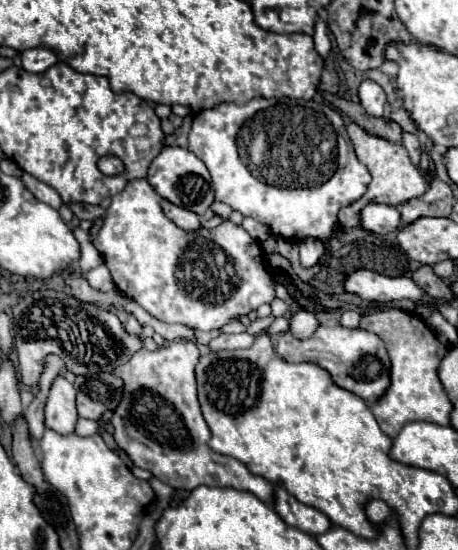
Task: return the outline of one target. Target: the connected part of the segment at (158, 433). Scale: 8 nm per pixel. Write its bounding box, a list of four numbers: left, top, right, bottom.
[111,340,273,504]

